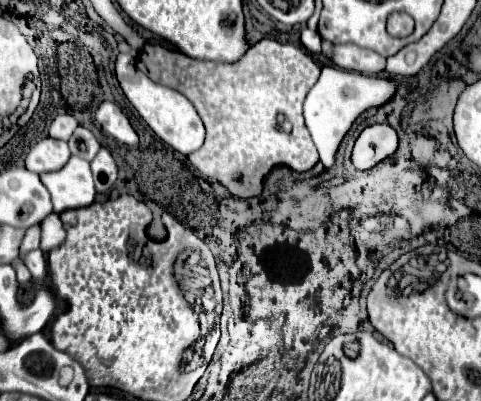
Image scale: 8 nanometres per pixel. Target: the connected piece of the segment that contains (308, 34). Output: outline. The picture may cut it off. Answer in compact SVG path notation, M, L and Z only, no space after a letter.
M304 28L304 30L302 30L302 36L300 36L300 42L302 42L302 46L304 46L310 54L320 54L320 52L322 52L322 38L320 38L320 34L314 32L314 30Z

